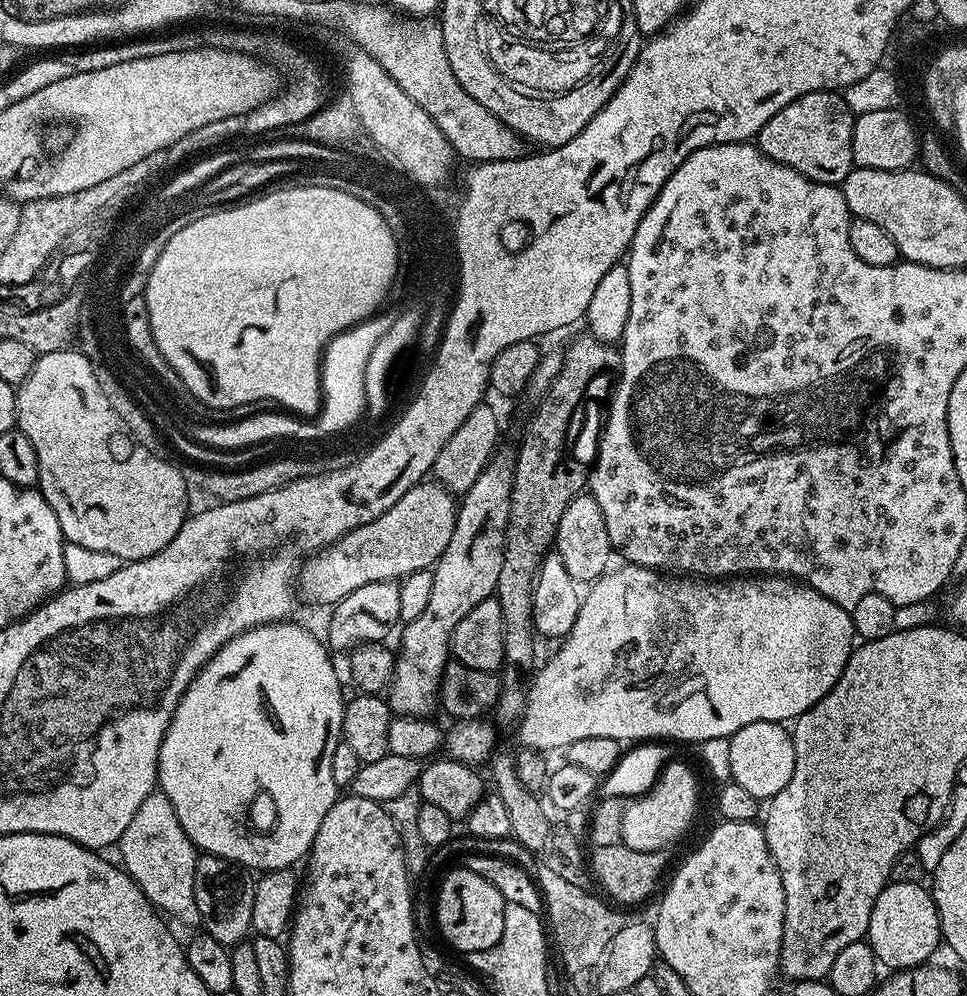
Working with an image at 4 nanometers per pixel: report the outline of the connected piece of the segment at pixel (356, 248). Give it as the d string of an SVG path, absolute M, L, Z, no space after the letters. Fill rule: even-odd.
M312 184L309 188L280 188L277 192L270 191L265 191L265 196L260 196L249 204L240 204L237 208L224 208L221 212L210 213L209 216L197 215L194 222L185 229L178 230L166 242L161 256L154 262L143 296L150 310L150 326L154 342L168 365L180 375L193 401L201 400L209 410L215 410L242 406L243 403L255 402L262 398L274 398L281 409L300 418L312 418L322 407L324 349L339 332L344 332L361 320L368 319L379 309L376 307L387 298L388 291L392 288L396 267L402 264L402 252L395 234L387 225L382 213L374 206L359 200L351 192L343 192L335 186L323 188L320 184Z

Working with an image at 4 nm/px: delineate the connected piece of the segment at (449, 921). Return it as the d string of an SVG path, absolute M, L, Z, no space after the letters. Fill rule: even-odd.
M457 866L436 892L436 924L461 954L490 950L502 938L504 899L486 878L478 878L466 867Z

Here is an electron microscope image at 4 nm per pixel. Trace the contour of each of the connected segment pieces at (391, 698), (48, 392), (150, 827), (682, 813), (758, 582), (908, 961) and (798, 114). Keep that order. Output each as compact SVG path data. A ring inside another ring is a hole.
M503 454L497 455L492 461L484 467L482 474L478 474L478 482L474 482L474 486L470 486L470 490L463 493L462 499L459 501L456 510L456 525L454 526L454 534L450 536L450 546L446 546L446 550L441 554L440 559L436 561L432 568L434 574L434 587L430 590L430 599L426 601L426 610L422 610L422 614L418 618L414 618L414 622L403 625L402 631L404 633L400 636L400 652L398 648L398 655L395 657L396 665L394 666L394 674L392 675L392 682L386 689L386 699L388 707L392 709L393 713L400 716L419 716L431 717L432 711L437 711L438 701L440 698L440 679L444 673L444 667L447 666L450 659L450 649L452 646L452 635L458 626L458 622L462 622L462 618L466 618L466 614L470 614L470 610L474 610L474 606L478 606L478 602L483 600L493 599L496 587L498 586L498 573L502 571L502 558L504 557L504 543L506 542L506 526L510 518L510 498L512 497L512 469L514 467L513 461L508 460Z
M65 350L63 352L46 352L37 355L36 365L33 366L30 374L16 388L16 422L20 431L34 442L34 454L38 454L38 474L40 482L38 490L50 502L50 510L58 518L58 526L62 526L62 534L69 544L86 546L89 550L103 550L105 554L118 554L121 562L131 562L150 558L158 554L178 534L178 530L184 524L189 515L188 509L188 484L184 481L184 476L172 464L167 464L160 456L155 456L144 444L139 444L134 437L128 433L128 428L124 425L122 417L116 413L114 405L108 401L108 396L104 393L104 388L100 385L100 380L96 377L97 369L87 356L79 350Z
M151 792L146 802L138 806L130 826L126 826L126 834L122 834L118 851L119 863L128 877L165 917L181 920L184 924L200 920L198 902L194 898L198 849L190 842L186 830L182 830L182 822L178 822L178 814L174 814L174 806L170 806L170 798L166 798L164 792Z
M669 762L647 793L629 799L622 819L622 843L634 850L667 849L696 816L696 776L684 764Z
M627 562L621 565L621 568L613 567L605 572L583 593L574 630L559 641L557 648L560 649L545 664L543 661L539 665L531 684L527 685L526 706L518 717L520 740L524 748L552 754L555 748L567 749L568 745L579 742L581 738L614 738L621 742L703 742L730 738L742 730L742 726L750 726L750 722L792 722L835 686L842 670L848 665L848 659L852 657L857 635L851 611L838 606L838 602L830 602L830 598L818 594L818 590L809 588L803 582L779 574L748 574L743 578L673 578L655 568L643 568Z
M890 882L878 894L874 902L874 910L870 910L870 926L866 942L874 950L877 961L884 964L888 970L903 970L906 968L918 968L929 963L928 960L936 952L936 947L941 947L940 919L936 903L931 891L924 884L911 884L910 882Z
M836 90L811 92L790 102L766 126L762 126L758 147L774 162L798 170L819 184L843 185L852 171L852 139L856 116Z

